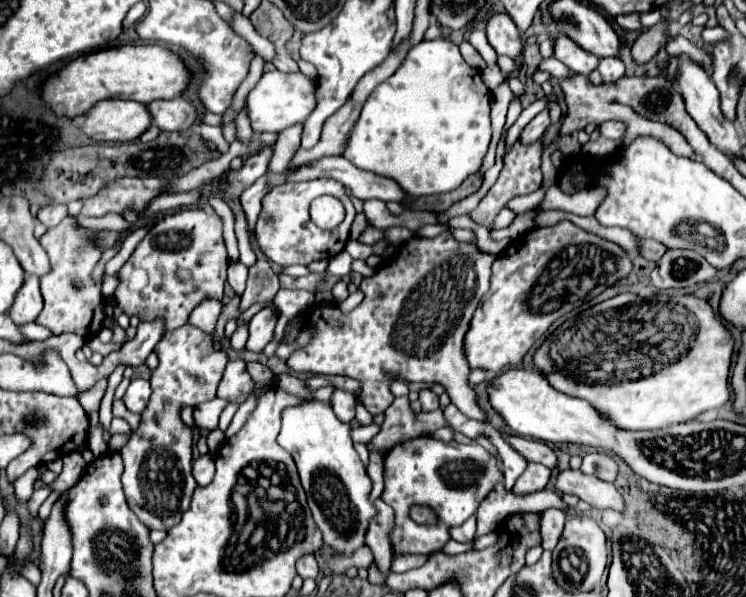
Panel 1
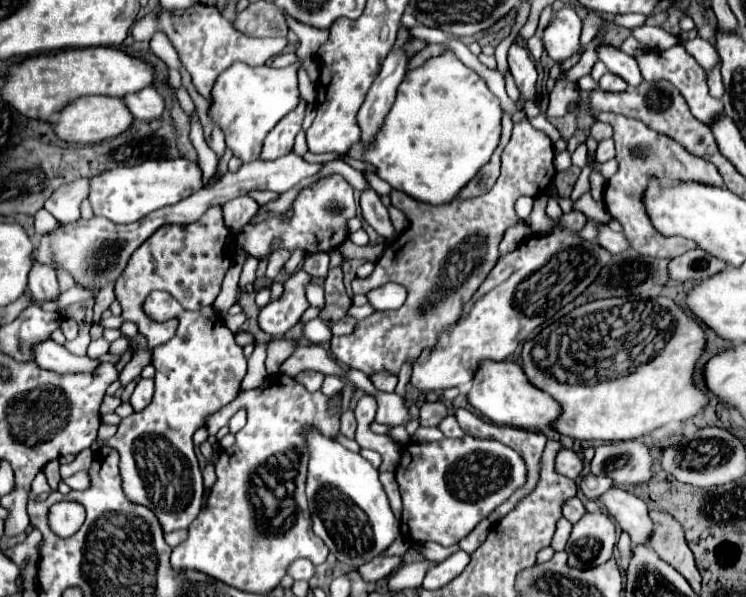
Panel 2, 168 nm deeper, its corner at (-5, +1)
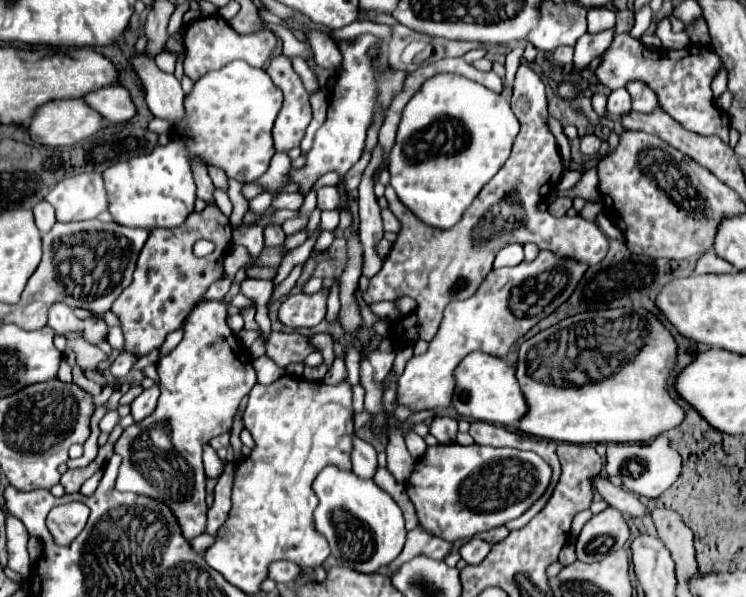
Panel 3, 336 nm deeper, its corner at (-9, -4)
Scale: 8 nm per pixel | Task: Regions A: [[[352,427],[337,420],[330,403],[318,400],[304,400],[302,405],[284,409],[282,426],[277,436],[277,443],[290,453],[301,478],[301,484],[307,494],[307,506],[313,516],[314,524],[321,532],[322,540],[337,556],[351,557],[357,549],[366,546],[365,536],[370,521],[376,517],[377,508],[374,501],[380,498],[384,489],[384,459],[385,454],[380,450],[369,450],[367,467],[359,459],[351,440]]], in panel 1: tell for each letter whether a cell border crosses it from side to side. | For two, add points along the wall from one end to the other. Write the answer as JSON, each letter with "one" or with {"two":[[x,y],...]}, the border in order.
{"A":{"two":[[366,467],[366,473],[372,483],[369,498],[373,502]]}}

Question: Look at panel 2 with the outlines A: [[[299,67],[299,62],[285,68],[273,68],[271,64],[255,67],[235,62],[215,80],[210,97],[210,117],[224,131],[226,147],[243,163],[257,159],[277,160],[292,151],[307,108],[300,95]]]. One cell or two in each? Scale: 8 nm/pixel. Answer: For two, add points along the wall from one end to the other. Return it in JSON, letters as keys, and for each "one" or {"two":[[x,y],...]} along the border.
{"A":{"two":[[301,99],[296,107],[283,116],[265,136],[258,154],[259,158]]}}

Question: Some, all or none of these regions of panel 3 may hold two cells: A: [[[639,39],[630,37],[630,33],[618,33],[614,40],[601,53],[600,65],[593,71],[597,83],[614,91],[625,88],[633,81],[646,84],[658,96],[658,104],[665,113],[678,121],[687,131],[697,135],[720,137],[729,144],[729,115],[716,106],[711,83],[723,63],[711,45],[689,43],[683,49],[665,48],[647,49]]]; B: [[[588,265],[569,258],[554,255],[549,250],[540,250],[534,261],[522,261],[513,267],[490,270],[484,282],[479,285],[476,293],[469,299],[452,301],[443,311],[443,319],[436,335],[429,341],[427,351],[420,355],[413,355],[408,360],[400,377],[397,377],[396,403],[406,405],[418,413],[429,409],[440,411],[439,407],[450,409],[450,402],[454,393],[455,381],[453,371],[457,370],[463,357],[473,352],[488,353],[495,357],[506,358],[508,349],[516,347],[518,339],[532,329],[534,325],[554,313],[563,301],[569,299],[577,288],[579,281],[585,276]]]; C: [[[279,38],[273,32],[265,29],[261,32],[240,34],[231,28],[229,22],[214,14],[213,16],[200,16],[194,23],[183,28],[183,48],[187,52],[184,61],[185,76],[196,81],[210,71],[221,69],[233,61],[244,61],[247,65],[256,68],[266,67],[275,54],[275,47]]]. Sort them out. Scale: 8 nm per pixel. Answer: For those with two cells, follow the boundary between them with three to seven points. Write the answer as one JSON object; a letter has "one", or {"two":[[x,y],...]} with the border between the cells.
{"A":"one","B":"one","C":"one"}

